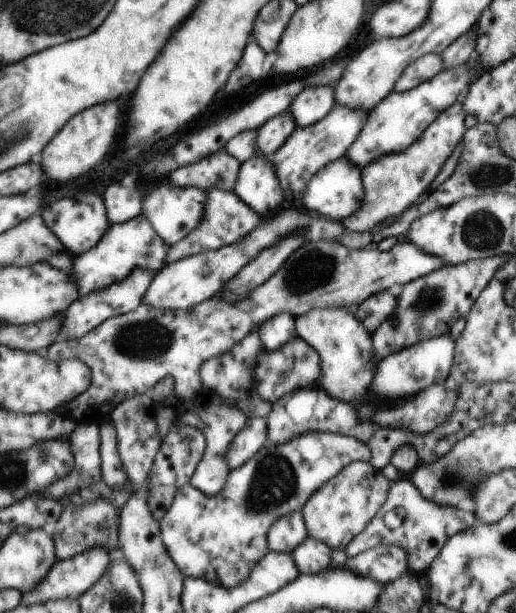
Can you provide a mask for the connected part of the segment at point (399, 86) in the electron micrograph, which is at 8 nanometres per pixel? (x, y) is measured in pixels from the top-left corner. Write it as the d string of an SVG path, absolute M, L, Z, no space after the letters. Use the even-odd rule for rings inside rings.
M429 53L420 56L404 68L403 74L396 80L395 90L400 93L415 88L418 84L431 79L444 68L440 56L436 53Z

